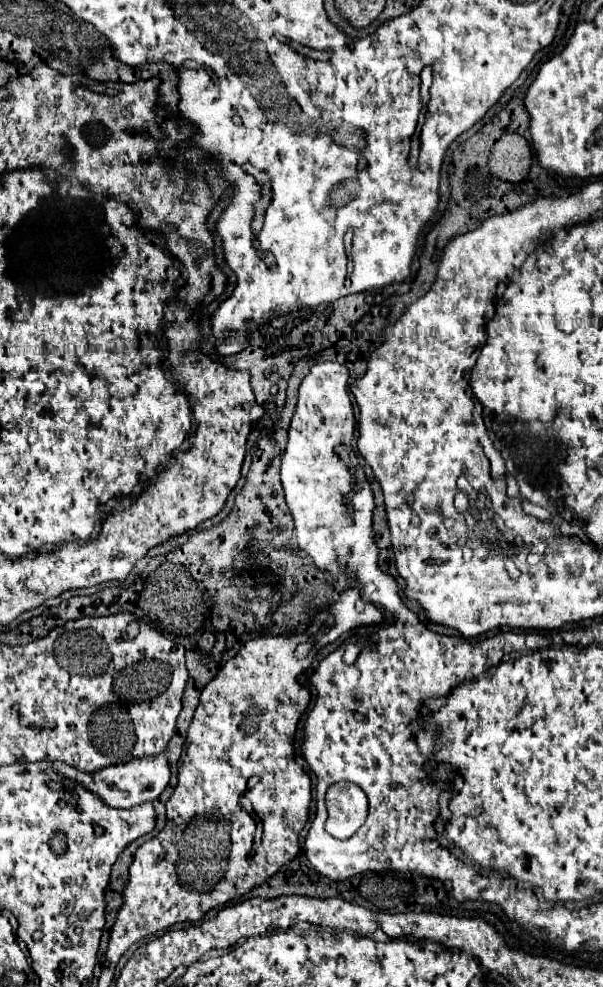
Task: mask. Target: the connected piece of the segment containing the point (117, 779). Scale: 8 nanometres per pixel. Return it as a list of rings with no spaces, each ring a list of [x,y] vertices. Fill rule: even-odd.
[[[158,753],[158,755],[144,755],[144,757],[134,757],[126,763],[120,765],[110,765],[106,769],[100,769],[96,773],[84,773],[72,765],[64,767],[66,771],[74,771],[80,777],[76,777],[78,781],[82,781],[90,791],[98,793],[100,799],[110,805],[110,807],[122,807],[122,809],[130,809],[134,805],[146,803],[146,801],[156,801],[160,797],[160,793],[164,791],[164,787],[168,785],[170,779],[170,767],[168,767],[168,757],[166,753]]]

